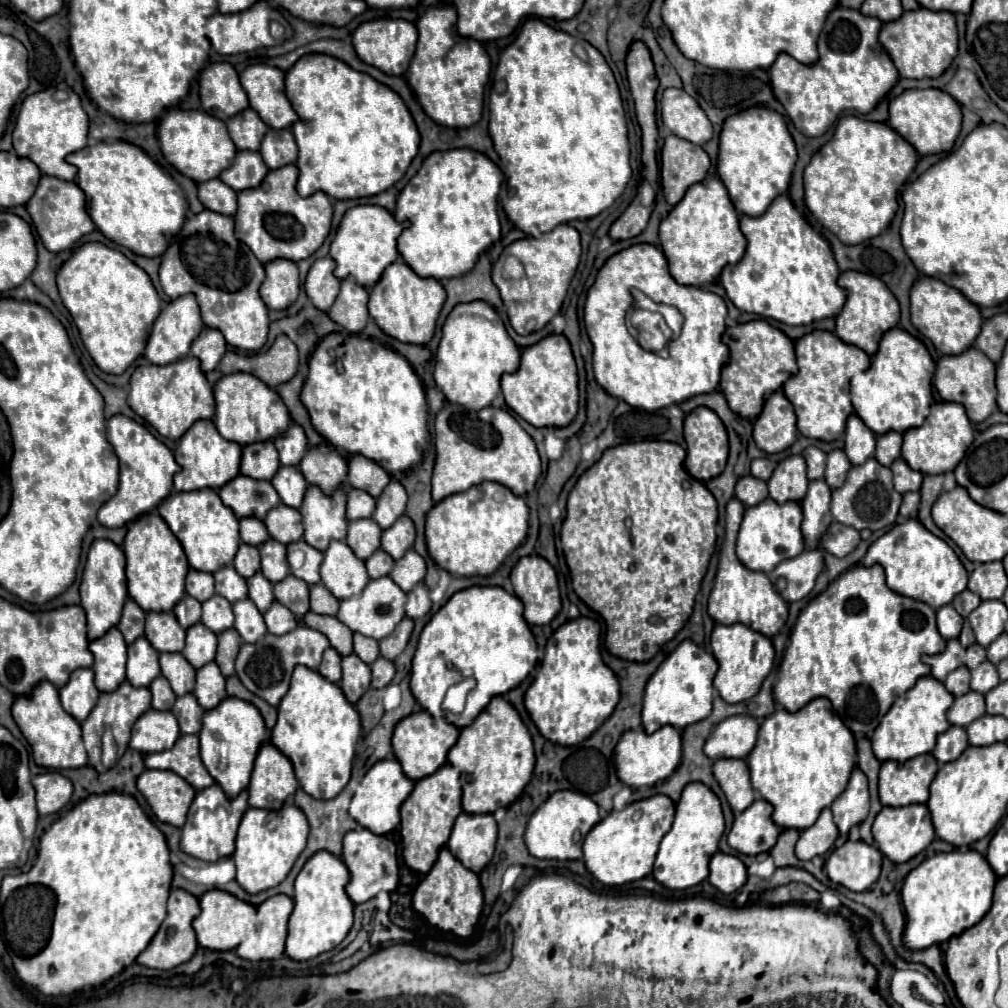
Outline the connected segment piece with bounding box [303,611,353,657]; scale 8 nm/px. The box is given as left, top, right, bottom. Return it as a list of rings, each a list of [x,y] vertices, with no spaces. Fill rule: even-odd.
[[[309,611],[303,617],[303,623],[307,627],[313,627],[317,631],[321,631],[323,635],[327,635],[331,647],[341,655],[351,655],[353,653],[353,631],[349,631],[349,627],[345,627],[337,617],[327,617],[327,615],[317,615],[313,611]]]

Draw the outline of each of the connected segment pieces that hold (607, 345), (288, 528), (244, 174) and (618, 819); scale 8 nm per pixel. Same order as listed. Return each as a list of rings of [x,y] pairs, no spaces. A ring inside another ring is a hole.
[[[633,245],[601,267],[585,303],[585,329],[593,345],[593,371],[597,383],[617,399],[623,399],[635,409],[657,411],[673,403],[683,403],[693,395],[717,391],[721,369],[729,361],[729,349],[721,341],[725,331],[727,307],[715,293],[699,287],[679,285],[667,269],[663,251],[655,245]],[[635,287],[651,297],[655,303],[677,307],[685,315],[683,333],[669,343],[669,357],[661,359],[639,347],[627,333],[625,313],[631,307],[629,289]]]
[[[283,503],[277,505],[273,511],[269,511],[269,515],[265,517],[265,527],[271,539],[277,539],[283,545],[295,543],[303,537],[301,513],[293,507],[285,507]]]
[[[239,151],[233,165],[221,173],[221,181],[233,191],[243,191],[249,187],[259,187],[263,177],[269,173],[259,153]]]
[[[655,795],[627,805],[623,811],[611,811],[599,821],[583,841],[583,861],[587,871],[603,885],[623,885],[643,879],[651,873],[663,835],[671,829],[675,803],[665,795]]]

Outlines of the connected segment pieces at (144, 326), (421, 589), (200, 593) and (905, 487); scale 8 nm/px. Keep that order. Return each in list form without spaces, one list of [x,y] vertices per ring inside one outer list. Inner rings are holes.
[[[85,243],[59,269],[57,287],[95,365],[105,373],[121,375],[145,351],[147,331],[161,309],[149,275],[121,251],[103,243]]]
[[[419,583],[411,593],[407,593],[407,603],[405,603],[405,615],[409,619],[421,619],[429,613],[431,609],[431,599],[429,599],[429,589]]]
[[[191,569],[187,573],[187,579],[185,579],[185,591],[187,591],[187,595],[193,595],[193,599],[197,599],[197,601],[203,603],[205,599],[209,599],[209,597],[215,595],[213,575]]]
[[[903,459],[893,461],[891,471],[893,471],[893,483],[895,483],[897,491],[901,491],[901,493],[919,491],[921,481],[923,481],[923,475],[919,471],[913,471]]]

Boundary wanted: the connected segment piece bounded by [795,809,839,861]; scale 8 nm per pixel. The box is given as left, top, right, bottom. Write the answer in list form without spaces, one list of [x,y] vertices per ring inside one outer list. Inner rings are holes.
[[[823,809],[819,819],[805,831],[801,831],[801,837],[795,845],[795,855],[801,861],[809,861],[815,855],[823,855],[827,853],[835,839],[837,839],[837,827],[833,823],[833,815],[831,809]]]

